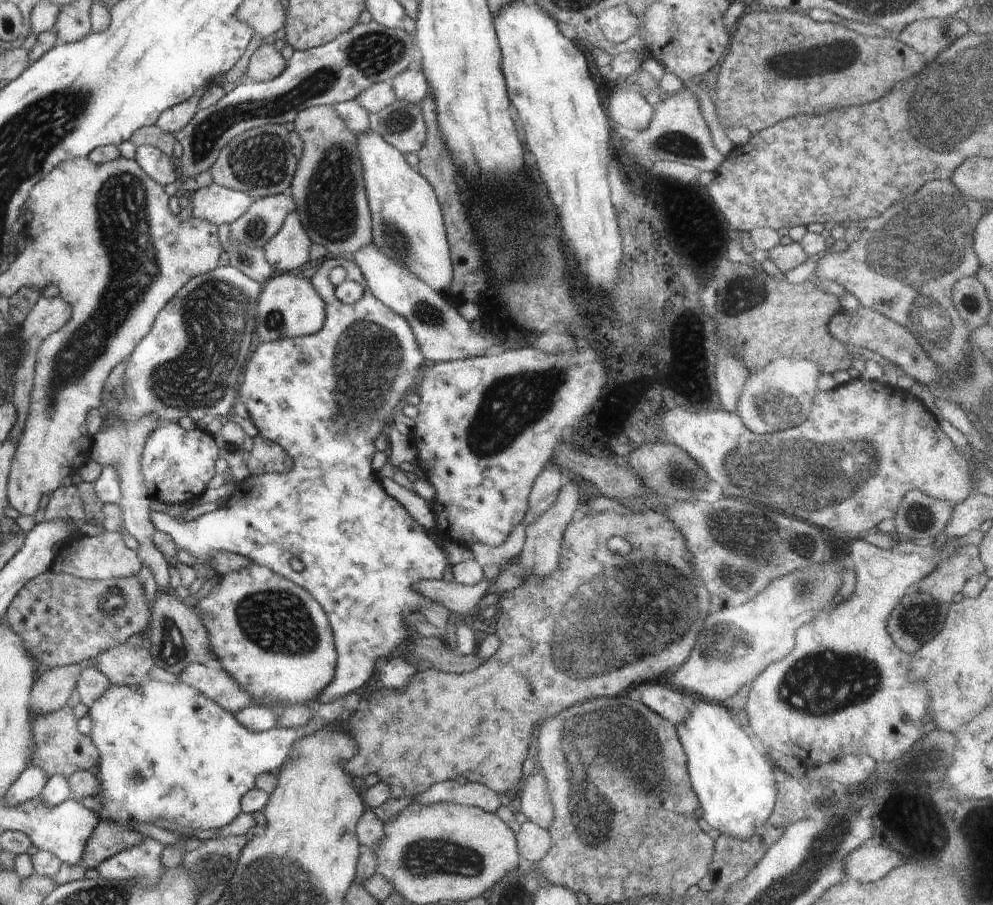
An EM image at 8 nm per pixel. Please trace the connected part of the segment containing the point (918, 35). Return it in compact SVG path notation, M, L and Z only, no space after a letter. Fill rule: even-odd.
M954 17L915 21L902 31L898 39L912 50L931 60L940 55L954 40L969 33L968 24Z

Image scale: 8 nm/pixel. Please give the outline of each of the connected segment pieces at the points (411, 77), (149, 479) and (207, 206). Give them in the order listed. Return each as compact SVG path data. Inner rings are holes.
M419 65L406 68L404 72L392 78L390 84L397 100L406 100L418 105L426 98L429 90L428 80Z
M158 423L146 440L140 460L149 497L166 505L196 503L204 494L204 486L214 476L216 454L218 448L209 432L184 430L178 423Z
M213 183L206 188L197 188L191 194L190 201L191 216L208 220L219 227L221 224L232 224L248 211L255 199L248 192L231 190Z

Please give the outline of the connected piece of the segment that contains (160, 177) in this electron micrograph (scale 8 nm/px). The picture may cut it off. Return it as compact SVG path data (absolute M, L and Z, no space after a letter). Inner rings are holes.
M149 145L140 146L133 160L136 160L139 166L161 186L179 183L178 170L172 158L163 154L158 148Z

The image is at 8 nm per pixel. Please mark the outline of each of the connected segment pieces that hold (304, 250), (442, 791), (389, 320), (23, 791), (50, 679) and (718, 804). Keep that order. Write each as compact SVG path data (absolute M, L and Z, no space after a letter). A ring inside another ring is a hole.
M290 212L280 231L262 249L273 273L299 270L309 261L313 243L306 235L297 212Z
M442 781L432 784L414 798L413 804L436 804L438 802L453 802L469 807L476 807L489 813L496 813L502 802L498 793L480 783L462 785L458 781Z
M328 256L322 260L318 272L309 280L316 288L316 292L320 292L320 298L324 298L324 304L326 304L326 320L324 320L322 328L316 334L310 334L309 336L294 336L294 338L278 338L278 340L272 340L272 342L260 342L258 350L252 354L252 358L247 361L244 367L238 393L238 399L248 409L249 420L254 424L259 436L278 444L285 450L288 456L292 458L292 470L282 473L252 475L241 483L235 483L235 488L226 506L219 507L213 512L202 514L196 520L174 518L166 513L156 511L151 511L151 520L156 530L171 536L175 541L177 550L186 550L186 552L190 552L190 554L194 554L198 558L198 562L192 565L198 577L206 578L206 580L210 578L211 570L214 570L212 568L212 558L216 554L238 554L248 558L252 563L264 566L274 573L280 574L283 578L292 580L296 586L300 586L300 588L304 588L309 592L315 602L320 604L328 618L337 652L334 678L332 678L332 682L328 682L328 686L324 686L326 690L322 690L322 694L316 698L317 705L322 705L328 704L328 702L336 702L336 700L340 700L342 696L346 696L350 692L367 690L375 684L376 673L374 669L376 661L380 658L387 659L389 654L392 654L400 644L407 643L414 635L411 628L404 622L404 614L418 611L418 608L426 606L429 602L420 592L416 592L416 584L424 580L441 581L446 574L447 560L442 547L438 546L428 536L426 530L412 518L406 508L386 494L378 475L372 468L372 456L374 456L374 452L377 452L373 444L374 440L378 438L378 434L385 432L385 425L393 419L393 414L403 405L406 392L410 393L415 389L419 371L423 368L425 362L415 336L412 334L408 322L404 321L404 318L395 314L394 310L388 309L372 295L360 268L354 262L346 260L344 257ZM336 267L343 267L346 270L348 280L357 282L364 288L362 298L355 303L346 304L336 298L336 287L330 281L330 272ZM293 558L297 558L302 562L304 565L302 570L296 571L292 568L291 562Z
M31 765L15 782L15 785L7 791L7 794L3 797L4 804L6 806L18 806L18 804L24 804L24 802L36 798L42 793L47 782L48 778L40 770L40 766Z
M79 665L43 669L31 689L29 720L31 721L32 716L36 716L36 714L56 712L65 706L76 689L80 670Z
M693 697L693 705L687 719L676 727L677 739L687 756L687 771L703 810L703 818L714 828L714 834L732 834L734 838L748 838L755 828L766 824L773 811L777 782L772 776L772 768L762 757L759 745L740 726L733 714L724 704L716 704L711 700Z

